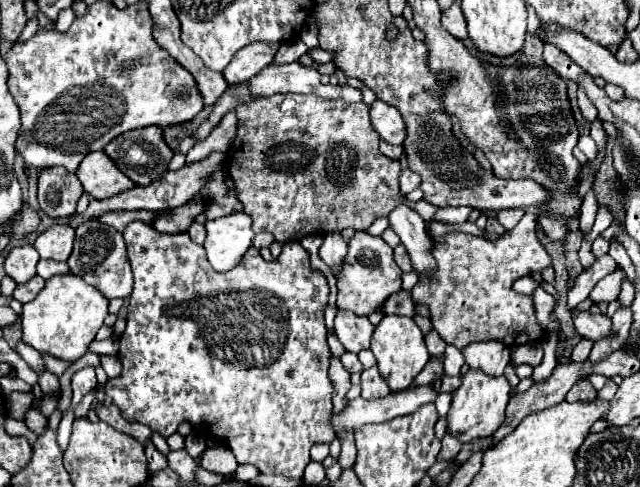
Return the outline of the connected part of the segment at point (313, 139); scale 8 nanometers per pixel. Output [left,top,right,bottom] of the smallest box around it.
[229,94,438,242]

